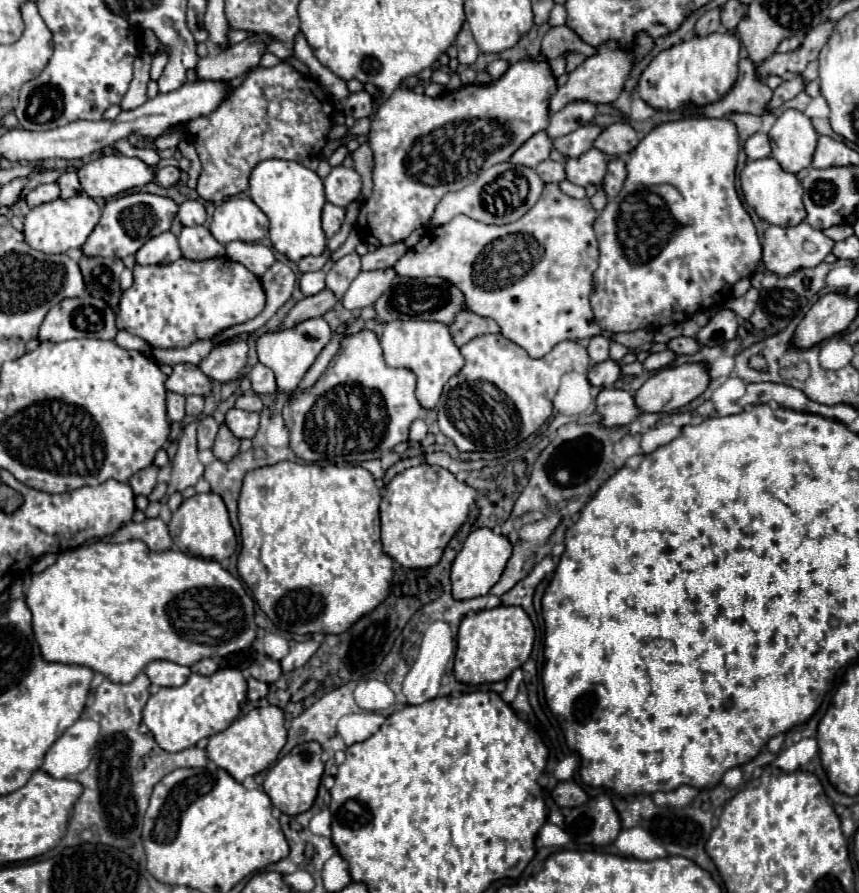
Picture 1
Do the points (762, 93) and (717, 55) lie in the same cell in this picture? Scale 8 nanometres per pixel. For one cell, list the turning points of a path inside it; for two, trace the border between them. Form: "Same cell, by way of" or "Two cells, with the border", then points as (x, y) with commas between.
Two cells, with the border (691, 108), (705, 107), (705, 105), (721, 100), (722, 96), (725, 96), (726, 92), (729, 92), (730, 88), (733, 88), (737, 82), (740, 59)

